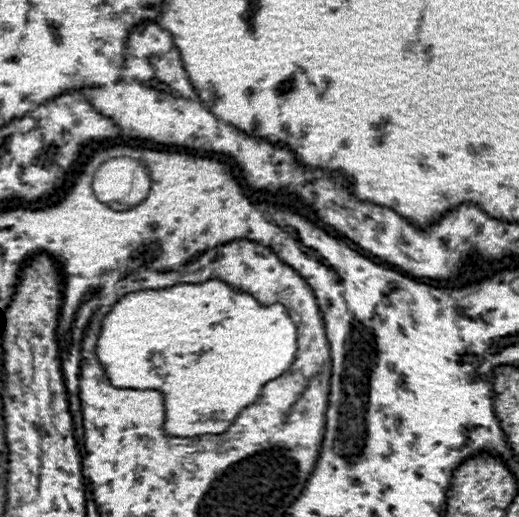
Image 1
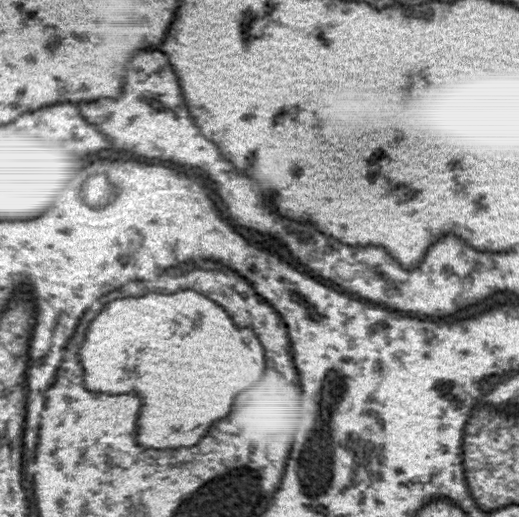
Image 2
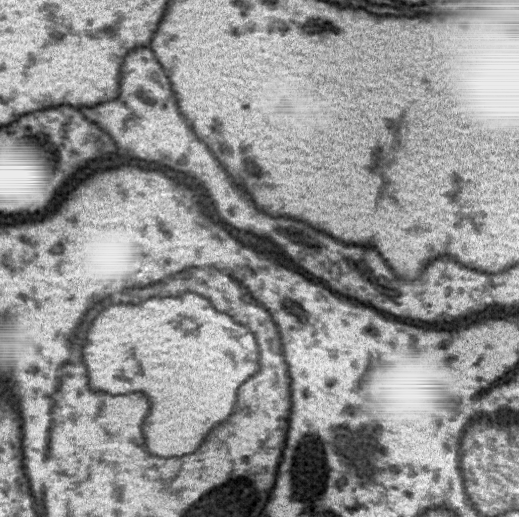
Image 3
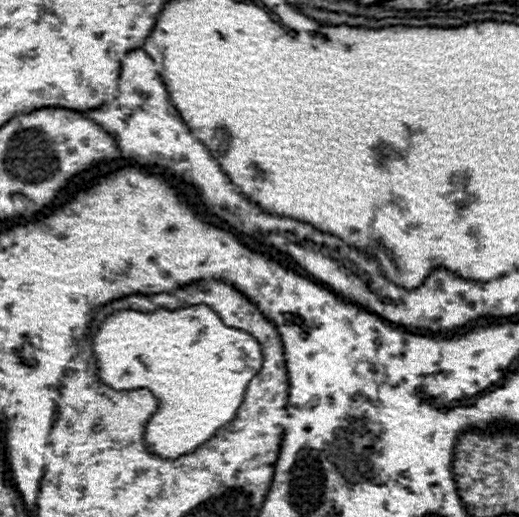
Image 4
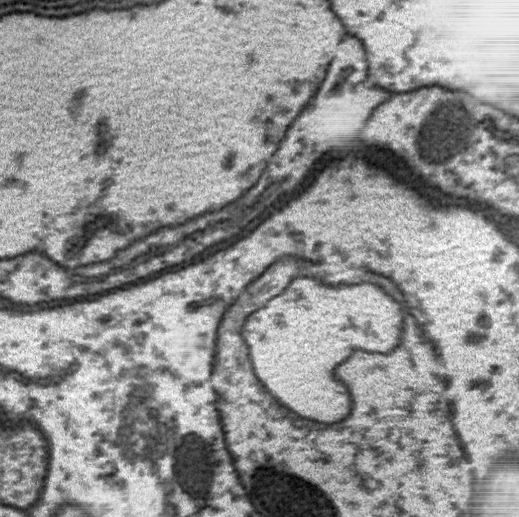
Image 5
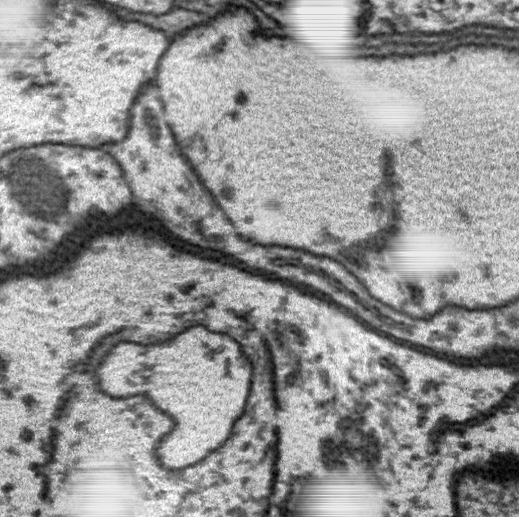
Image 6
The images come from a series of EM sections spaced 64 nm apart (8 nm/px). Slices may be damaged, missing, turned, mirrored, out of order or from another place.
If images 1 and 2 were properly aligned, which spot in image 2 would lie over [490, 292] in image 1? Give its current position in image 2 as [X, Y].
[481, 319]

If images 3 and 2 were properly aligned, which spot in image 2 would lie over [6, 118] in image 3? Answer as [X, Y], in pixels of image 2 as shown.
[5, 120]

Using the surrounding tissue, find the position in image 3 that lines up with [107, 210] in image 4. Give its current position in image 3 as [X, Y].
[108, 213]

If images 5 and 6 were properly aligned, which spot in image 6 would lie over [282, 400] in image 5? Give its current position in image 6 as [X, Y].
[219, 445]

